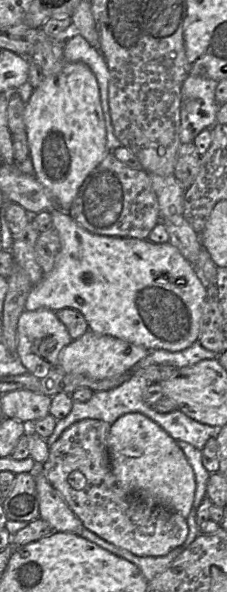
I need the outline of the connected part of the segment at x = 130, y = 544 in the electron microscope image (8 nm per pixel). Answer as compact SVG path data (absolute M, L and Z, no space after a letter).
M83 419L67 428L50 446L46 462L39 466L50 484L60 493L84 527L105 541L140 557L162 557L182 545L189 533L187 518L168 508L147 505L123 491L112 472L107 439L111 424L97 419Z

